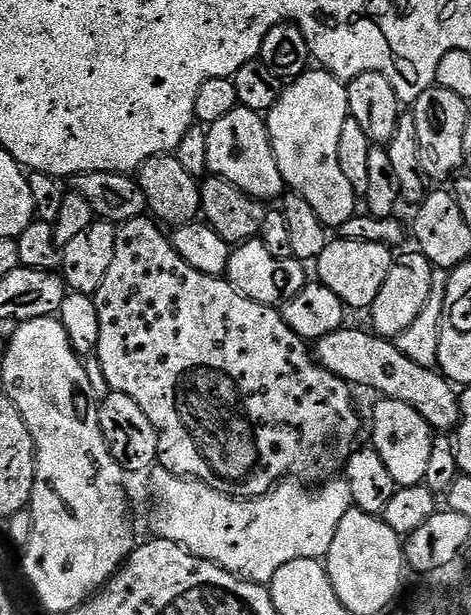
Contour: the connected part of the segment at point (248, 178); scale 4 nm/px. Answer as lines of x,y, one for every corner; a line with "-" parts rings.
240,105
235,111
228,113
228,117
220,117
220,121
209,124
206,136
208,172
213,178
228,181
236,185
236,189
259,201
281,200
287,186
280,173
280,165
276,165
265,118
259,112

